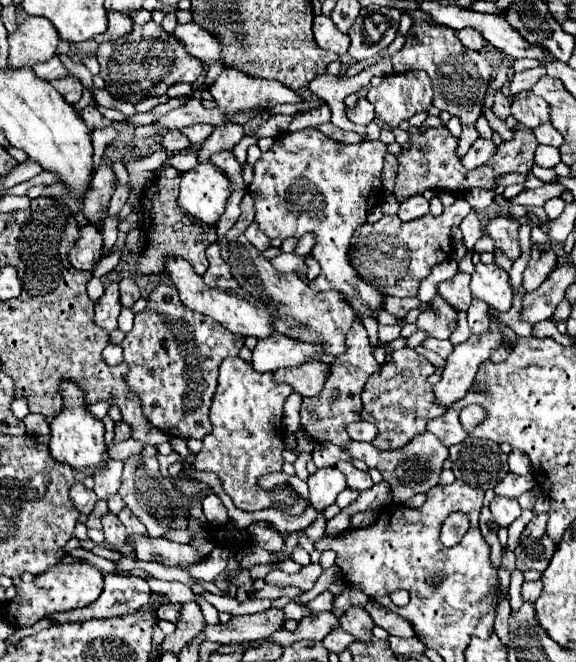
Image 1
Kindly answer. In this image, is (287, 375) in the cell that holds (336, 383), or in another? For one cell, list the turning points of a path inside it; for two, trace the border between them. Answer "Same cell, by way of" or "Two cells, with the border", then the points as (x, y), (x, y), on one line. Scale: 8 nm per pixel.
Two cells, with the border (303, 398), (315, 397), (316, 395), (320, 394), (320, 391), (322, 391), (322, 389), (324, 388), (325, 380), (328, 378), (329, 375), (329, 365)

